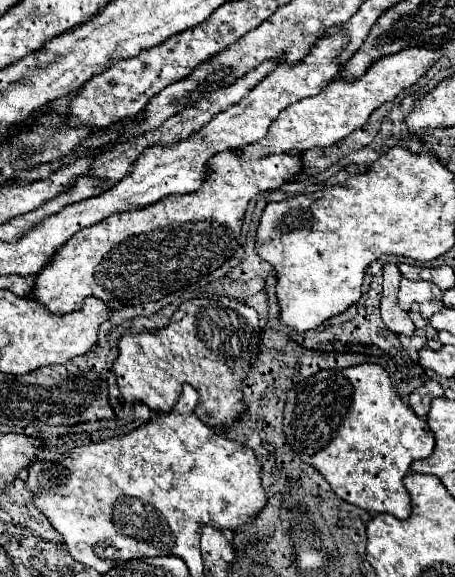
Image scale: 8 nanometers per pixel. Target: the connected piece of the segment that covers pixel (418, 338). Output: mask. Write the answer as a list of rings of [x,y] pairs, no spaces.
[[[417,328],[413,336],[399,336],[399,342],[401,342],[403,348],[409,352],[411,360],[417,362],[417,360],[419,360],[419,350],[421,350],[421,348],[425,346],[425,342],[427,342],[427,338],[425,338],[425,330]]]

